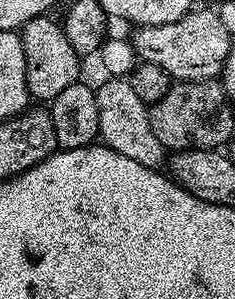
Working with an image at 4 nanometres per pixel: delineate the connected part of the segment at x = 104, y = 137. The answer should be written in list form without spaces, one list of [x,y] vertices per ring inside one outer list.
[[[106,79],[102,86],[97,86],[98,106],[100,107],[100,127],[98,136],[101,144],[107,145],[112,151],[120,155],[128,155],[134,164],[143,165],[149,169],[161,170],[168,157],[166,150],[156,139],[150,122],[148,106],[132,91],[129,80]]]

